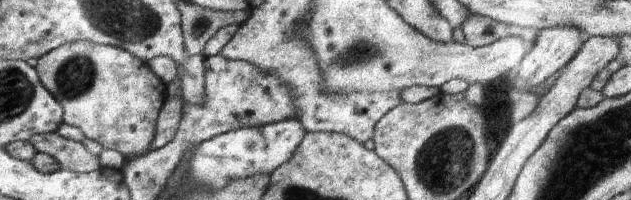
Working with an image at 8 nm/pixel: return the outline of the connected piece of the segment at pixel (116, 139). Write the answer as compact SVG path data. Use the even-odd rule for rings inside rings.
M90 41L63 44L37 62L40 82L63 108L63 124L79 128L103 149L114 149L126 160L149 150L159 112L167 100L166 86L145 60L127 50Z

